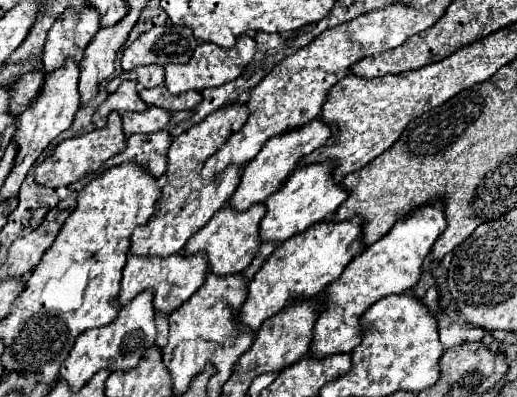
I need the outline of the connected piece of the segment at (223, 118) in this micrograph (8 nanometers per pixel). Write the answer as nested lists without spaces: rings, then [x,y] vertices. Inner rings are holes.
[[[228,103],[226,107],[220,107],[218,111],[210,113],[204,121],[200,121],[198,125],[190,127],[190,131],[174,139],[174,143],[168,149],[168,169],[166,169],[168,179],[166,185],[162,187],[162,197],[158,199],[156,211],[152,213],[150,221],[132,231],[130,253],[158,255],[158,257],[168,257],[172,253],[178,253],[184,247],[184,243],[200,227],[204,227],[220,207],[226,205],[226,201],[240,183],[240,167],[230,165],[228,175],[216,175],[212,181],[204,181],[200,177],[200,171],[204,167],[204,161],[210,155],[214,155],[232,133],[238,133],[242,129],[248,115],[250,109],[246,105]]]

